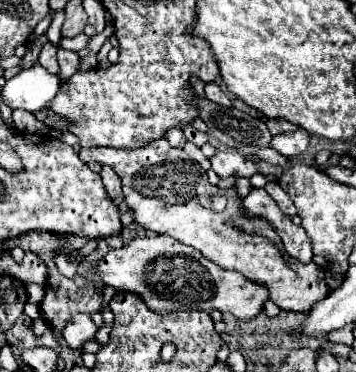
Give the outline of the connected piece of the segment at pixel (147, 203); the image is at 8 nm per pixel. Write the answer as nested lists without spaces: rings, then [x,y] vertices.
[[[166,138],[142,148],[82,148],[80,160],[96,160],[114,168],[122,178],[128,208],[134,210],[136,222],[146,230],[168,234],[200,250],[210,262],[226,270],[238,270],[246,278],[266,284],[270,298],[282,310],[308,312],[314,302],[330,292],[322,268],[314,262],[302,264],[286,256],[278,232],[274,232],[262,216],[246,216],[246,212],[242,212],[242,196],[234,186],[212,186],[206,172],[202,174],[200,164],[188,162],[188,154],[182,148],[172,148]]]

